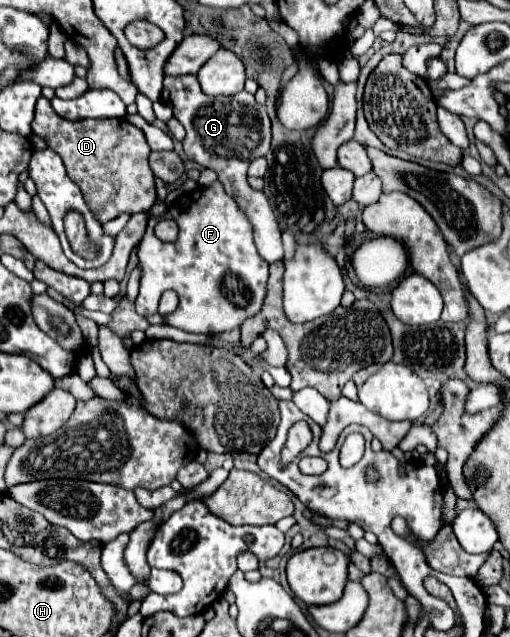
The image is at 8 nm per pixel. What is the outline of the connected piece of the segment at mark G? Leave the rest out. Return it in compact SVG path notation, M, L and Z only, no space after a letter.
M164 76L164 92L168 104L174 110L174 118L186 128L184 138L184 152L190 160L198 162L202 168L210 168L218 174L224 190L236 200L238 208L246 214L254 230L254 242L260 256L266 262L278 262L284 256L282 240L280 240L280 226L274 218L272 206L268 198L250 188L248 184L248 166L252 160L266 156L270 150L270 118L262 104L254 100L252 94L246 90L232 94L232 96L208 96L202 92L198 76Z

